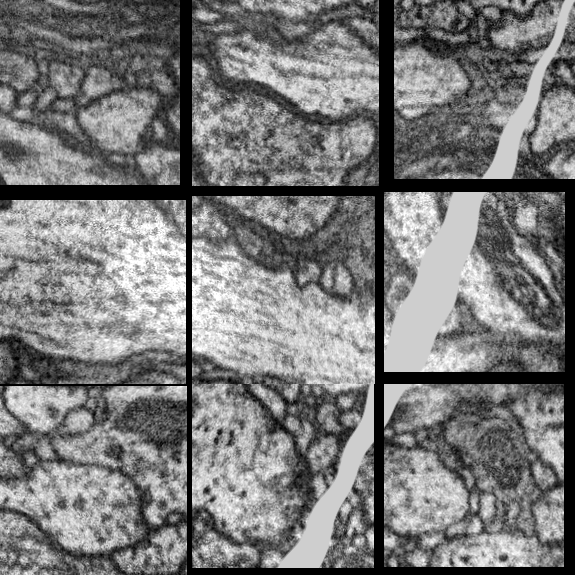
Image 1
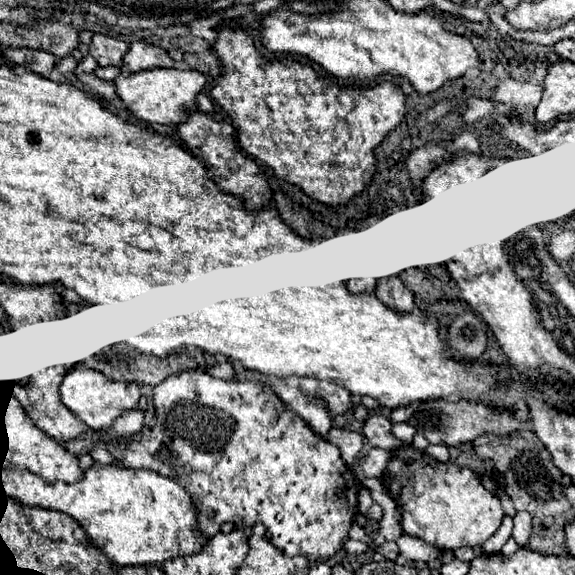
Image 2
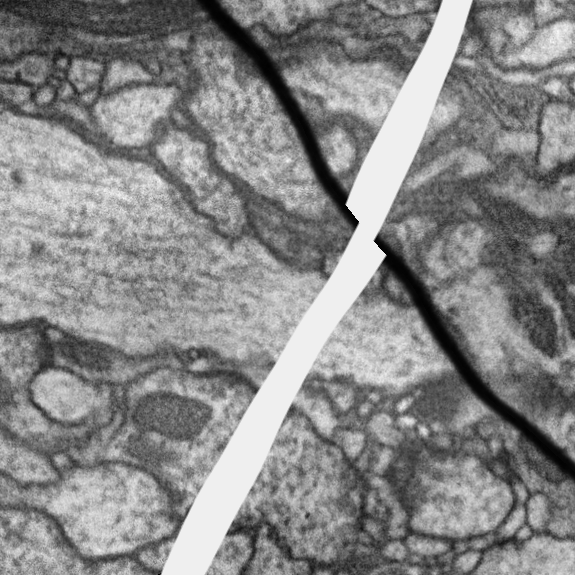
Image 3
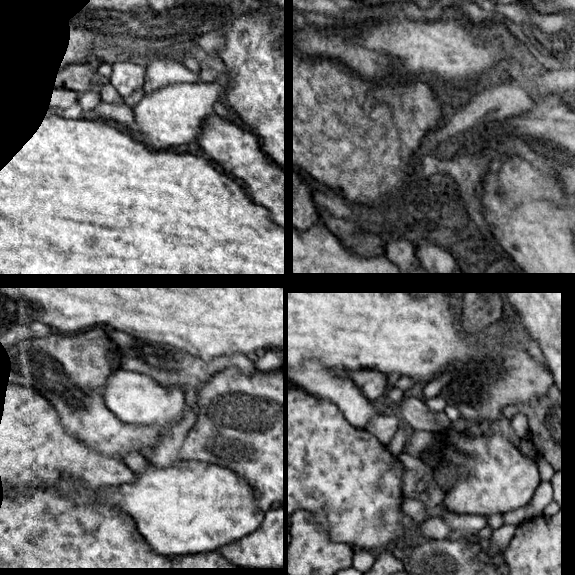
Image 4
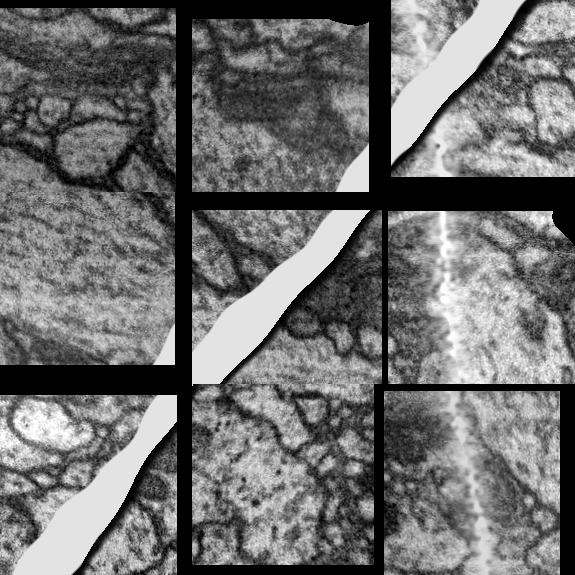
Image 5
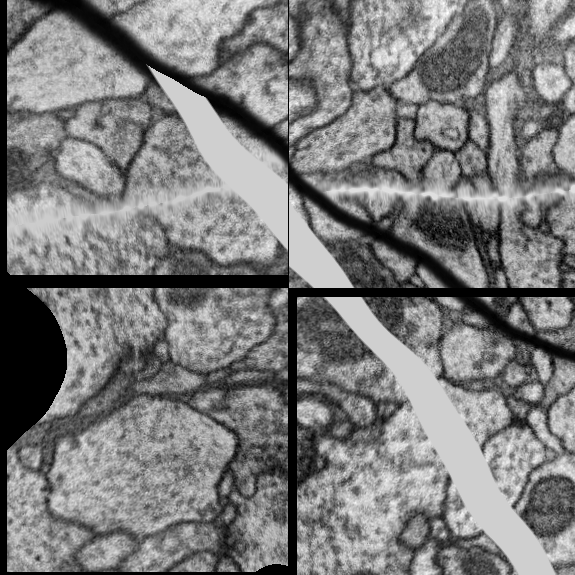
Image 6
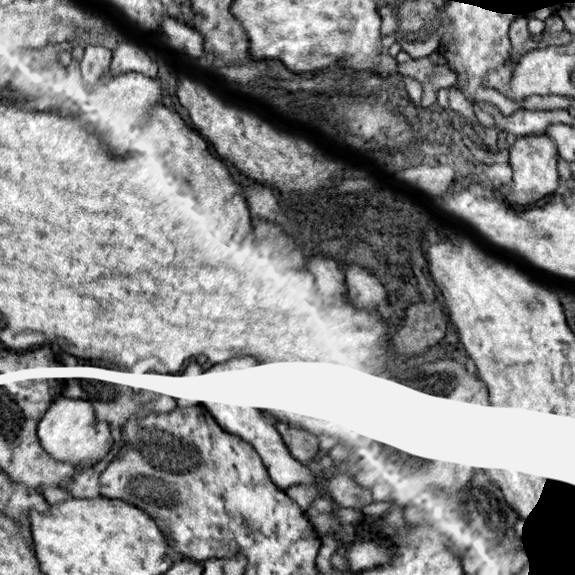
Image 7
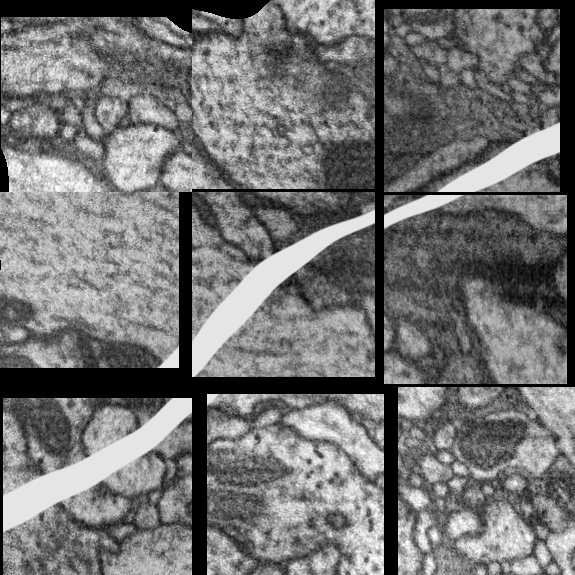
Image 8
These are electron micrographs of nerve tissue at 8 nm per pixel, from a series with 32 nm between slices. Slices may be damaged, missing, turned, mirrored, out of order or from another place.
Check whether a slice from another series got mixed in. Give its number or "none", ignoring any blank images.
6

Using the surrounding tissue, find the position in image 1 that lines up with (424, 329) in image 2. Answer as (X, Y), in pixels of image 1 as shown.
(362, 317)

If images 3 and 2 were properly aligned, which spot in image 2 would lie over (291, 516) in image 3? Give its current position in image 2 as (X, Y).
(286, 515)

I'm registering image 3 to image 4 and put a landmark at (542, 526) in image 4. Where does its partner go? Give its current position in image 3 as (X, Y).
(512, 551)

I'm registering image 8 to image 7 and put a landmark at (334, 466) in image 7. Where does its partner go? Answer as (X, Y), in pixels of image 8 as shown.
(416, 446)

